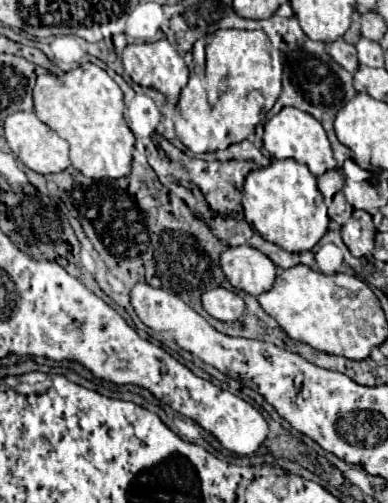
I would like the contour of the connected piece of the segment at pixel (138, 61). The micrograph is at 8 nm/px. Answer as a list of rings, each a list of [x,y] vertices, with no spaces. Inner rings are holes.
[[[154,41],[154,43],[132,43],[122,53],[122,63],[126,75],[140,87],[152,87],[158,89],[170,103],[178,103],[182,87],[188,83],[188,67],[184,59],[176,53],[176,49],[166,41]]]

